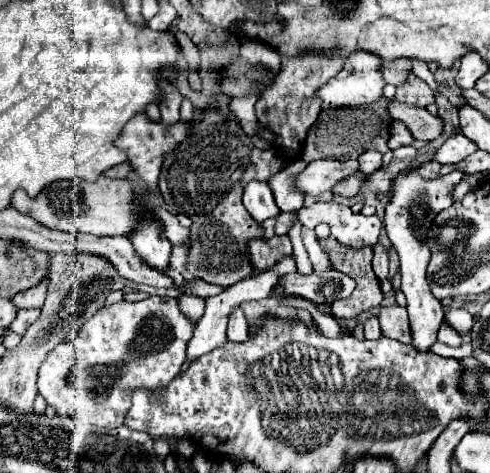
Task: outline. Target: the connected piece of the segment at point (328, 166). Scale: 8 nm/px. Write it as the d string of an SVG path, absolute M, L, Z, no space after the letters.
M311 161L299 175L295 175L295 187L307 195L319 195L331 191L333 185L357 171L359 163L347 161Z

